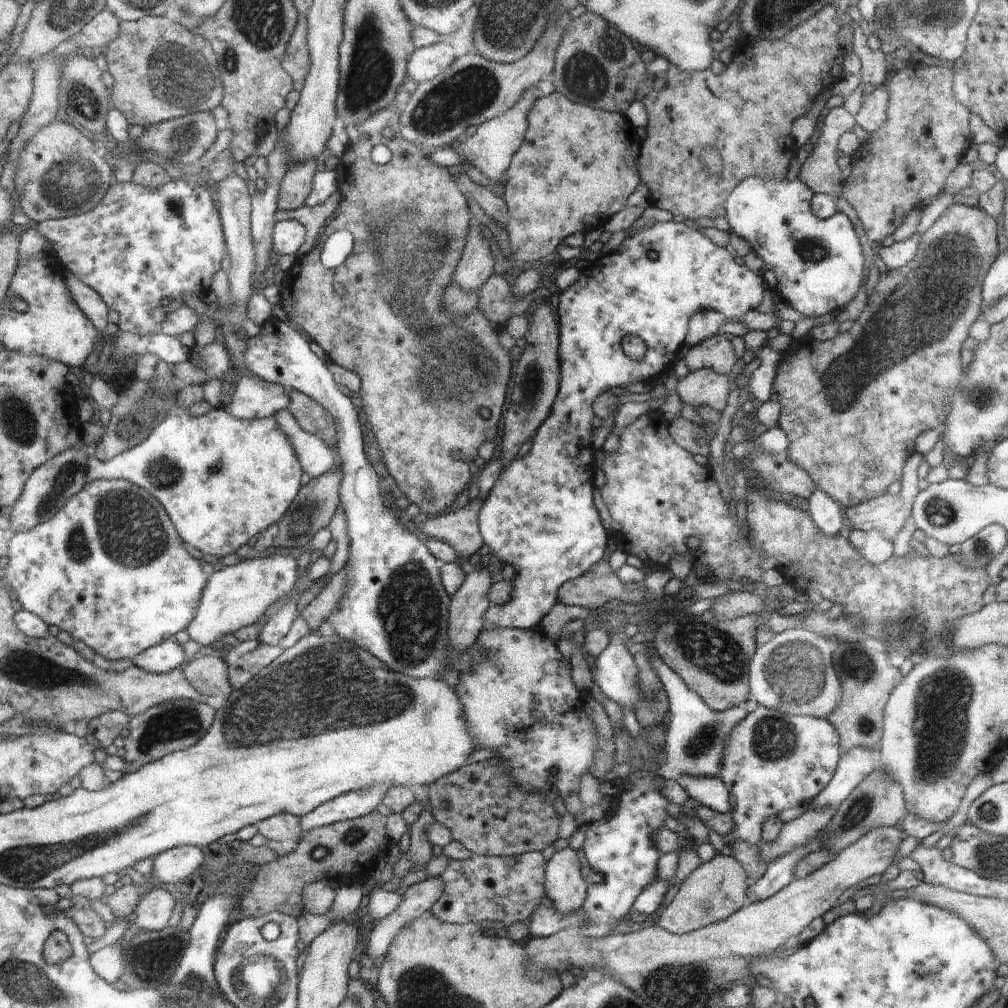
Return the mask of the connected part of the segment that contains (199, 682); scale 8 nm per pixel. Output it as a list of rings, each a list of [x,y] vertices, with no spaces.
[[[197,655],[187,662],[185,672],[188,680],[203,695],[224,696],[231,695],[235,688],[230,680],[230,668],[227,660],[214,655]]]

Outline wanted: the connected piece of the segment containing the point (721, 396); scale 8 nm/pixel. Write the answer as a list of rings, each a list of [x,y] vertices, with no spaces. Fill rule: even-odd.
[[[708,368],[691,371],[681,378],[677,384],[677,392],[684,404],[692,404],[695,408],[708,406],[723,411],[730,390],[724,375]]]

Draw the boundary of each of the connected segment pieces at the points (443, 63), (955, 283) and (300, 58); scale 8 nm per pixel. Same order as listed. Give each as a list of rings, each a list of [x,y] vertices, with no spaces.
[[[436,42],[432,46],[420,47],[414,50],[410,61],[407,63],[407,77],[420,82],[428,72],[438,74],[440,70],[446,71],[446,66],[450,66],[450,46]]]
[[[960,203],[954,204],[922,234],[914,258],[904,268],[880,272],[874,290],[867,296],[867,302],[864,305],[866,312],[860,314],[860,320],[852,326],[852,332],[840,332],[836,338],[826,340],[826,342],[814,340],[809,334],[799,337],[794,335],[790,346],[781,353],[776,376],[774,377],[774,382],[772,382],[771,399],[776,400],[780,404],[778,427],[784,431],[784,434],[790,441],[790,446],[788,446],[787,450],[788,460],[791,460],[792,464],[796,464],[798,468],[803,468],[804,472],[807,472],[808,476],[811,476],[817,485],[820,485],[820,490],[824,490],[828,496],[831,496],[842,507],[850,508],[850,506],[856,506],[860,502],[882,495],[887,492],[886,490],[890,484],[901,482],[904,464],[916,452],[915,442],[918,435],[924,431],[936,429],[937,427],[940,428],[944,420],[948,418],[952,396],[956,394],[956,388],[959,387],[959,382],[962,378],[960,350],[962,344],[969,336],[968,330],[970,326],[980,319],[983,312],[984,274],[987,274],[993,265],[992,262],[984,260],[990,254],[982,252],[982,250],[992,250],[988,246],[990,240],[992,240],[992,244],[994,244],[994,248],[998,252],[996,220],[990,218],[986,212],[978,210],[978,207],[964,206]]]
[[[300,15],[300,28],[296,28],[296,36],[292,36],[292,44],[287,44],[288,56],[283,58],[283,67],[295,80],[296,91],[302,90],[306,75],[310,70],[310,54],[307,44],[307,20]]]

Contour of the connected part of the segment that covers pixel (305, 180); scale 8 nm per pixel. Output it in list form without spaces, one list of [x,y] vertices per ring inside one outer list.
[[[316,160],[296,164],[292,170],[289,170],[280,184],[278,208],[294,210],[303,207],[314,186],[315,174]]]

